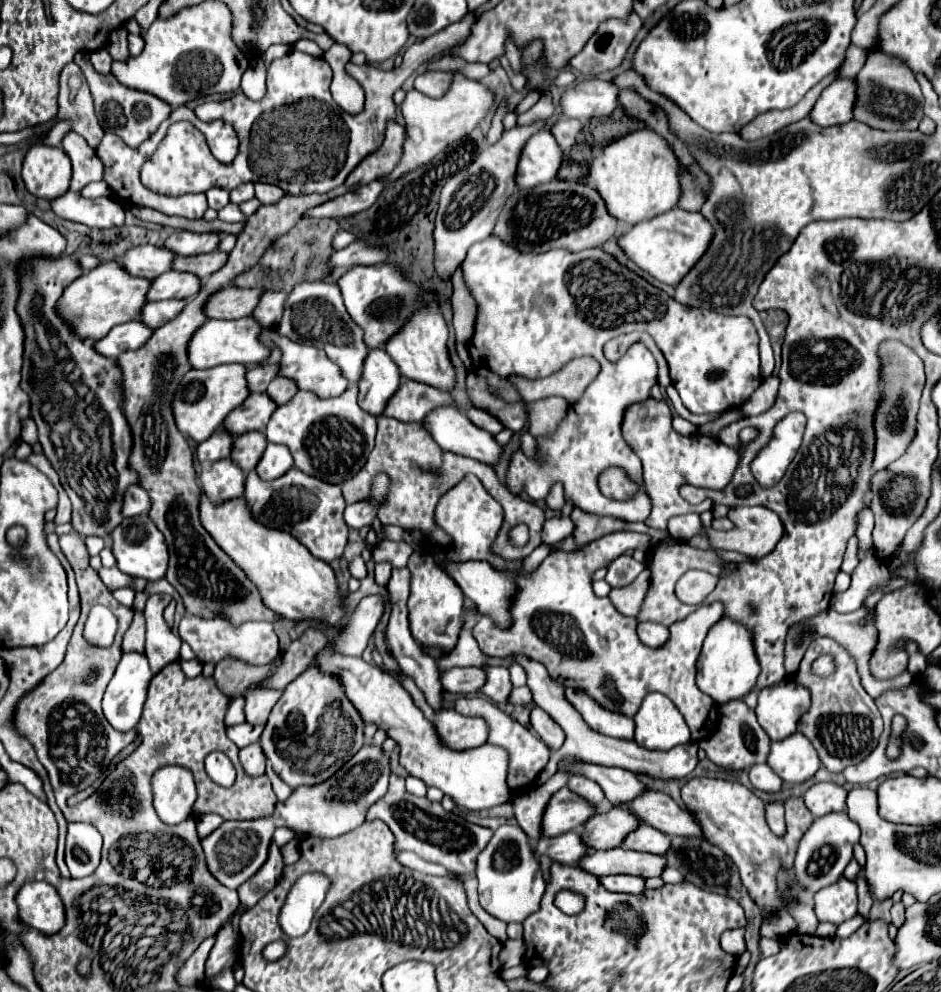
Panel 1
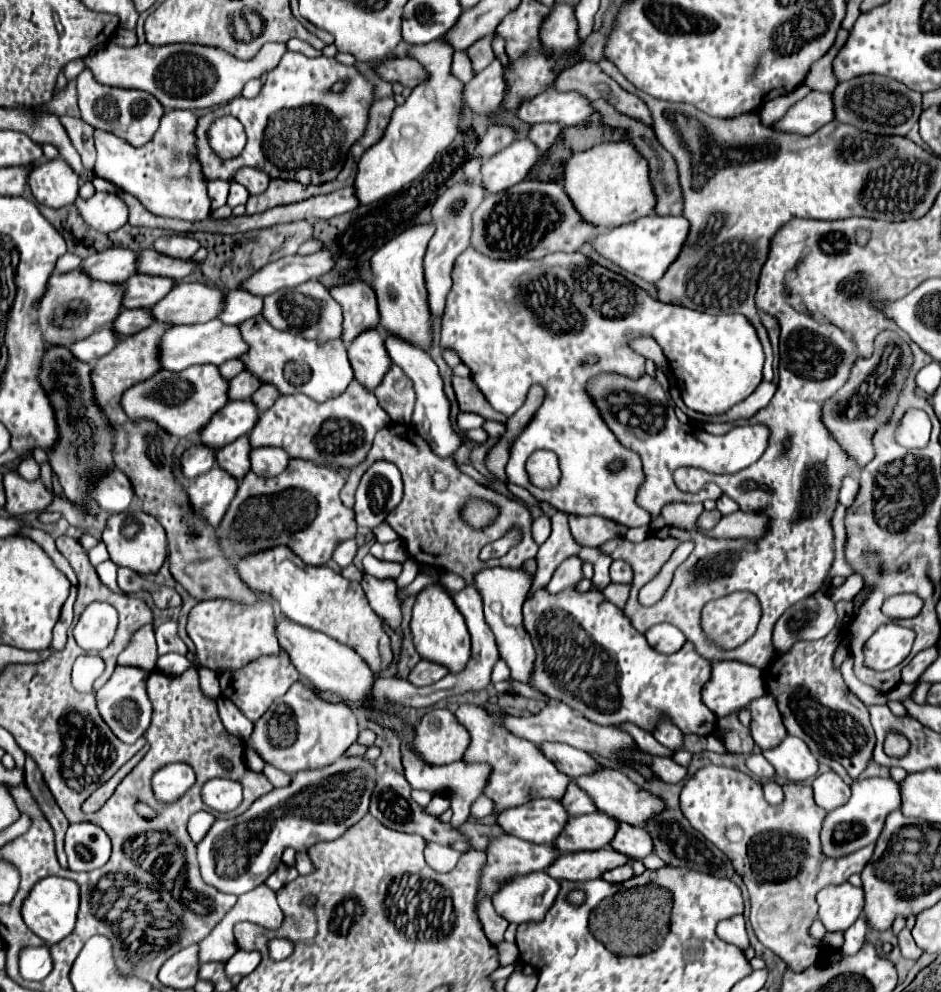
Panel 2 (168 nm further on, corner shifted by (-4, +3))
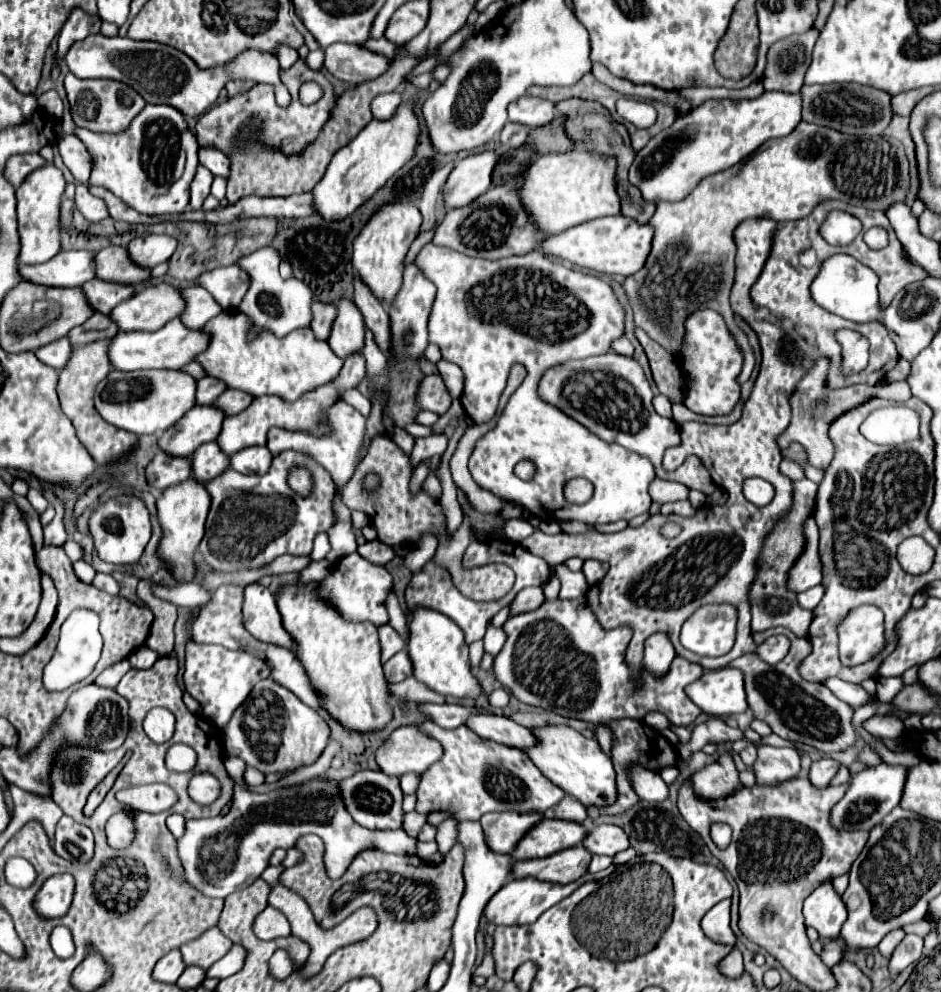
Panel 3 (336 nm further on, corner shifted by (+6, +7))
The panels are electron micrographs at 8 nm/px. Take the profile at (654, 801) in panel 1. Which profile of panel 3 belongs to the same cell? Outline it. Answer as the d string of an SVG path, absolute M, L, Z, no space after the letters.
M547 725L547 727L531 727L531 733L537 737L537 745L523 749L527 757L537 765L537 769L561 787L567 795L575 797L583 805L609 805L617 797L615 787L615 771L611 757L601 753L601 747L595 739L583 737L569 725Z

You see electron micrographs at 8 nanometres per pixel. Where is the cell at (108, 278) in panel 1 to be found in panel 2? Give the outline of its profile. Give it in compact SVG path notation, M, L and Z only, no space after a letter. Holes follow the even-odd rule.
M83 269L71 273L53 275L49 287L39 305L39 327L43 331L43 341L49 345L71 347L75 341L89 337L103 325L111 325L123 309L123 283L111 285L103 281L91 281ZM55 317L59 323L55 323ZM67 321L67 323L65 323Z

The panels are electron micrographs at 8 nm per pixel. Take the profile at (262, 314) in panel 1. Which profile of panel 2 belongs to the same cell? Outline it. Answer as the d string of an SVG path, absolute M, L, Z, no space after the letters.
M243 289L227 291L225 309L219 319L227 325L239 325L251 317L257 317L263 310L263 297L251 297Z

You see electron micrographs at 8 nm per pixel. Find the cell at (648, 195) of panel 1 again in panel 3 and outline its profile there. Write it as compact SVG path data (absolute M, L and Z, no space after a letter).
M567 151L535 157L519 185L521 203L529 209L533 225L541 233L555 235L583 221L619 213L619 195L615 191L615 159L593 153Z

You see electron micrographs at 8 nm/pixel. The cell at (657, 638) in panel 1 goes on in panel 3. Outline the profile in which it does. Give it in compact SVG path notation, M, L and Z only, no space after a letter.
M655 633L645 641L643 667L647 669L649 675L663 677L669 671L673 659L675 659L675 649L669 637L665 637L665 633Z

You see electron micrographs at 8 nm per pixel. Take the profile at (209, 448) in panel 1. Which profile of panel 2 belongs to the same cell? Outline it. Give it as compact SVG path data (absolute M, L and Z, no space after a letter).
M203 443L191 445L181 457L181 471L185 477L193 479L201 473L207 473L215 465L215 449Z

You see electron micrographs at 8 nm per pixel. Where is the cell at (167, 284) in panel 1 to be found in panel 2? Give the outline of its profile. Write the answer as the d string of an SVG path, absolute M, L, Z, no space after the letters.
M135 275L125 283L123 307L127 309L151 309L155 301L161 301L177 283L159 275Z

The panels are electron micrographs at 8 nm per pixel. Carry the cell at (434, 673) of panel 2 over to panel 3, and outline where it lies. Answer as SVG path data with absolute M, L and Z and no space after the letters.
M399 651L399 653L395 653L387 663L383 663L383 671L385 671L385 679L387 679L389 683L399 683L399 681L403 681L407 675L413 673L411 659L407 657L405 651Z

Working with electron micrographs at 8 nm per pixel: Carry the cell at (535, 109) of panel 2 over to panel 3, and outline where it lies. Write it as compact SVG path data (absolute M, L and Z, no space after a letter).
M519 97L509 105L509 121L535 129L547 125L555 117L555 103L539 97Z

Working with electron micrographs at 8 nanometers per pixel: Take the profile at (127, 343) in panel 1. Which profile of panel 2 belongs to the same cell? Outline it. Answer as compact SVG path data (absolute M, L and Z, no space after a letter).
M109 325L109 327L95 331L87 339L73 343L71 351L77 359L81 359L85 363L95 363L95 359L99 359L99 357L103 357L103 353L111 351L117 345L117 341L119 341L119 337L117 337L115 329Z

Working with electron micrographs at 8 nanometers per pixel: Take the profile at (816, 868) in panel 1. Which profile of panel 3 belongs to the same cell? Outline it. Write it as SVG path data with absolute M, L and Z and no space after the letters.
M879 763L877 767L853 775L845 797L831 811L831 823L837 829L863 829L863 831L873 829L879 821L883 821L887 813L891 813L893 807L899 805L905 781L907 781L907 767L887 763Z

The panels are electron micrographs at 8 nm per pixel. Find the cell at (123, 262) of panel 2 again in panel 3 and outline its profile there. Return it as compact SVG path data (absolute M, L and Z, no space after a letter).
M59 251L51 261L45 261L41 265L21 265L19 275L21 279L45 287L81 287L83 283L91 281L95 277L95 263L93 263L91 251Z

